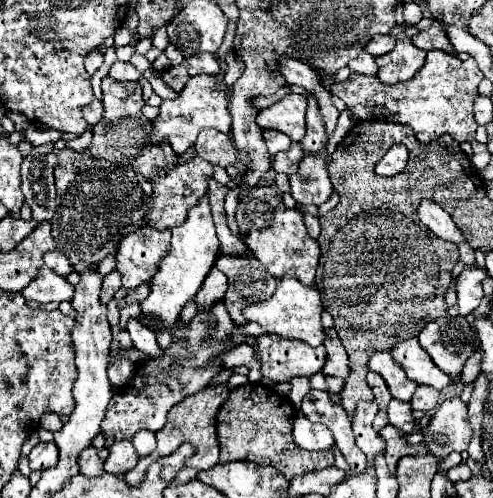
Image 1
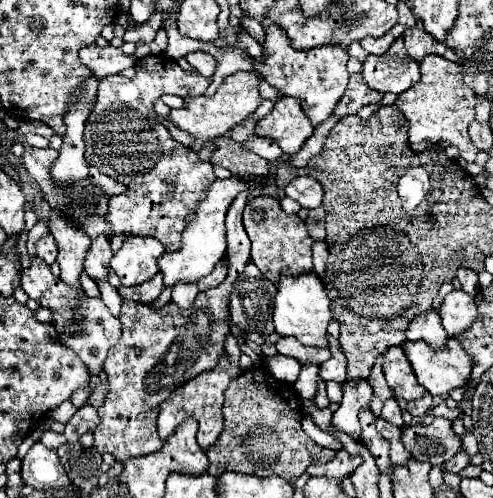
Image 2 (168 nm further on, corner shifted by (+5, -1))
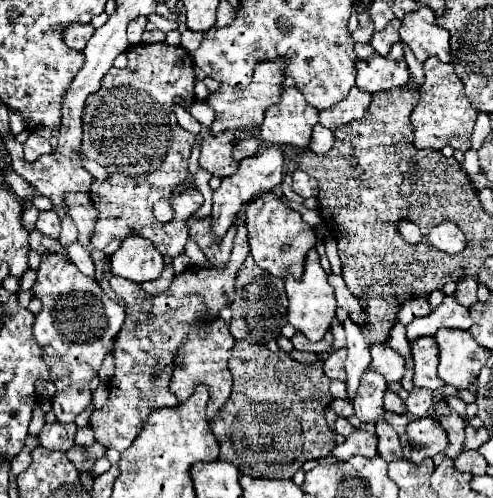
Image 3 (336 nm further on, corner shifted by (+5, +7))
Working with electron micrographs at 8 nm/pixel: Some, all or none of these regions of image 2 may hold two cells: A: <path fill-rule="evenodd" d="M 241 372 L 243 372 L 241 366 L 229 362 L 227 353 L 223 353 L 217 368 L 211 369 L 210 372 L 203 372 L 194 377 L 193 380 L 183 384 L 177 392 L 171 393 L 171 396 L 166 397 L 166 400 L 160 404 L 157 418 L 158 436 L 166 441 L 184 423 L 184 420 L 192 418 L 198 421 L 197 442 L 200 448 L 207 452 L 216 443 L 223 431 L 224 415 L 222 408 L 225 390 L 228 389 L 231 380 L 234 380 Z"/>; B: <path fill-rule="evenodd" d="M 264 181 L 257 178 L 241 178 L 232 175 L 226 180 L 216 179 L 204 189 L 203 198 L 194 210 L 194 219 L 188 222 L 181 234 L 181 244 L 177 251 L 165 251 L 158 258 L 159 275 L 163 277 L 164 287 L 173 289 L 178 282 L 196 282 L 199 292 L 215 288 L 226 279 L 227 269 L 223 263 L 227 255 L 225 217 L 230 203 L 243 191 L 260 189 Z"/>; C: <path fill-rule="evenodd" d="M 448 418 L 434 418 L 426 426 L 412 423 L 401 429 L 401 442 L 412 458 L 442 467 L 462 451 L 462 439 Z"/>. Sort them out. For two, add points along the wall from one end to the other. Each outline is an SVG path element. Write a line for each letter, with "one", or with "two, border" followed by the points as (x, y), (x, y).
A: one
B: two, border (222, 261), (209, 272), (196, 282)
C: one

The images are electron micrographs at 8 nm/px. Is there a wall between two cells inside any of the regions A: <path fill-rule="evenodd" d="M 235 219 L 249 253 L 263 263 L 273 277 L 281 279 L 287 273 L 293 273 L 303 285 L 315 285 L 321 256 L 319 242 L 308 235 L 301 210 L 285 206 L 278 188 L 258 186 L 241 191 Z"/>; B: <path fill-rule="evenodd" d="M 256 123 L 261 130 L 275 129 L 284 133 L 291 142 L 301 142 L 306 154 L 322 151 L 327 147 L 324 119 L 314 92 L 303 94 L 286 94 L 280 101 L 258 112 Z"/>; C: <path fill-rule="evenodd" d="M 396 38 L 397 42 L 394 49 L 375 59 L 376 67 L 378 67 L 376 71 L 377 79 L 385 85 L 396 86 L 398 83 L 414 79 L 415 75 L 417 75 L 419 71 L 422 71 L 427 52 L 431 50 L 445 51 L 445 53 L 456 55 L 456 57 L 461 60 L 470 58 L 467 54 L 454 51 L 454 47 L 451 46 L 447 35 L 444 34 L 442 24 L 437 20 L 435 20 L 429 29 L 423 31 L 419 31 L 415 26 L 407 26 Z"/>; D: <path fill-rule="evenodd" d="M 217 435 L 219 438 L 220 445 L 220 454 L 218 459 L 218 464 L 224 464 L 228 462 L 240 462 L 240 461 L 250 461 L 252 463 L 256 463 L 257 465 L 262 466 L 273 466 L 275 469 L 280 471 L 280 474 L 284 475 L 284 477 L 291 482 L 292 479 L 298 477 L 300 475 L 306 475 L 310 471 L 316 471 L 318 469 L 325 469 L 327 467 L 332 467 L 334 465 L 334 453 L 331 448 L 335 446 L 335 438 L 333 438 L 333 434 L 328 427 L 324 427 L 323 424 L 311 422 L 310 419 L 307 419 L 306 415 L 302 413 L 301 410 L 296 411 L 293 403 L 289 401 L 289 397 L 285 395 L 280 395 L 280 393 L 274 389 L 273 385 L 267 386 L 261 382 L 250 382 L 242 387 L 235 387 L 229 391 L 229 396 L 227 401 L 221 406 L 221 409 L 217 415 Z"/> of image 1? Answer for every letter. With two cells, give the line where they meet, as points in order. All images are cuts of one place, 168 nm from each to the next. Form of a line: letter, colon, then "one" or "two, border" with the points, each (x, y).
A: one
B: two, border (307, 96), (305, 131), (300, 139), (301, 141)
C: two, border (418, 32), (410, 40), (418, 48), (422, 48), (426, 52)
D: two, border (297, 411), (292, 426), (293, 441), (302, 448), (311, 451), (324, 448), (330, 449)

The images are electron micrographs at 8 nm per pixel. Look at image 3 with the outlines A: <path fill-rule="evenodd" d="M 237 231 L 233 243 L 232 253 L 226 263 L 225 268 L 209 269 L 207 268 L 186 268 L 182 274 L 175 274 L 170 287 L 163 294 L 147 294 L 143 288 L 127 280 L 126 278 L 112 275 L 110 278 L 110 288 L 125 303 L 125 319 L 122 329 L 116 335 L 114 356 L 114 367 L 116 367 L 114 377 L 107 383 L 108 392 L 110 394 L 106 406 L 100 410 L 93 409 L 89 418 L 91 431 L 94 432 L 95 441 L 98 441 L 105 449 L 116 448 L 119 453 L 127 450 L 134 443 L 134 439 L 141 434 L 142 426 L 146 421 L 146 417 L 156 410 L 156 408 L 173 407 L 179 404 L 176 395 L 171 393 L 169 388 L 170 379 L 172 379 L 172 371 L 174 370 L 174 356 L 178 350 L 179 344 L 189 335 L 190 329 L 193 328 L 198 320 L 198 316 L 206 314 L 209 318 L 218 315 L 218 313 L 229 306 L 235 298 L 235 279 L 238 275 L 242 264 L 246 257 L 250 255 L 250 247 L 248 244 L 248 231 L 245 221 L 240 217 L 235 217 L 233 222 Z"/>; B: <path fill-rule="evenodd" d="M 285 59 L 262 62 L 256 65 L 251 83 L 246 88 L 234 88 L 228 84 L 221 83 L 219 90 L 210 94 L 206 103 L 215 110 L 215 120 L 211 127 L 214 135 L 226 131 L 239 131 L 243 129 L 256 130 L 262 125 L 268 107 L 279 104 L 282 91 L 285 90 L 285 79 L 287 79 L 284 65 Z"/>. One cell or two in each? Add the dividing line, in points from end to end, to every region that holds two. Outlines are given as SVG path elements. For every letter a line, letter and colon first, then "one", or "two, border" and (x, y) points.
A: one
B: one

